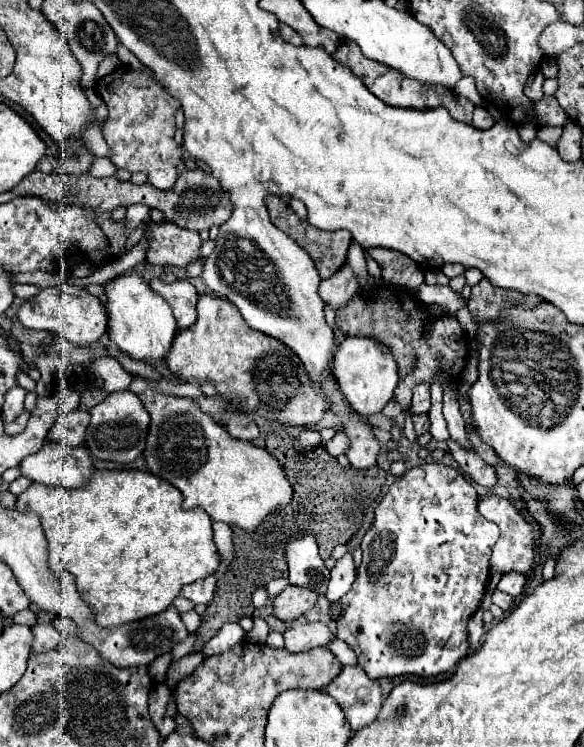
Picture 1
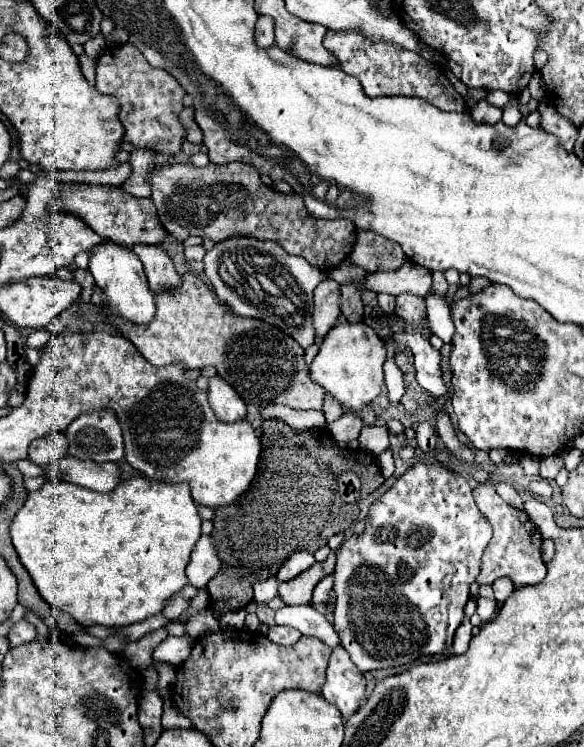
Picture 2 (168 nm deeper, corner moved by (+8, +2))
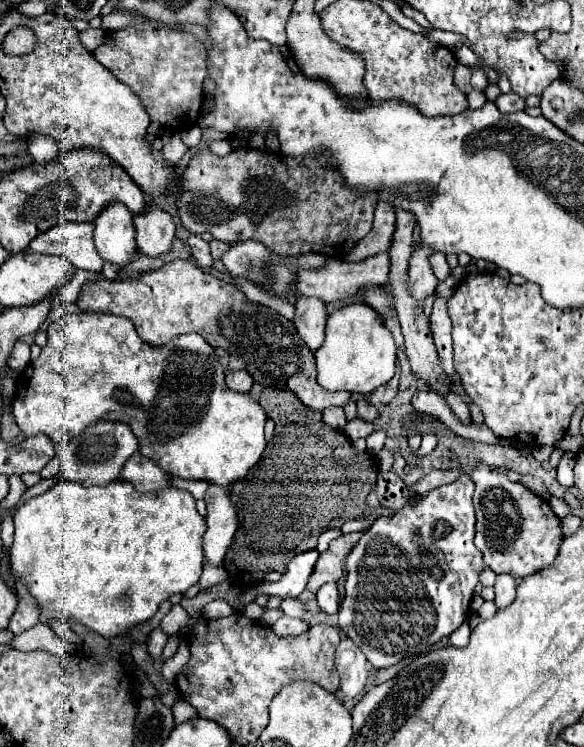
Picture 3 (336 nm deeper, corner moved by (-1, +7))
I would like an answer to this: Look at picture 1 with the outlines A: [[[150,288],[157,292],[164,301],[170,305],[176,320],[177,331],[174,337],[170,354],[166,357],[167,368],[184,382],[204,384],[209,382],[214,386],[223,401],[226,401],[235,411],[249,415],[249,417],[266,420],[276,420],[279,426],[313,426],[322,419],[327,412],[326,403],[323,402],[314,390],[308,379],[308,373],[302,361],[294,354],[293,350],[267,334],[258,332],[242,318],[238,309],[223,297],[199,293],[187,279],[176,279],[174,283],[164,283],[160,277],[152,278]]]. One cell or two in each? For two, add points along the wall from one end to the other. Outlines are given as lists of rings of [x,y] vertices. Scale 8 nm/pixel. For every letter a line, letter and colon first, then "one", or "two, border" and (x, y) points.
A: two, border (199, 293), (196, 305), (196, 319), (184, 329), (177, 329)

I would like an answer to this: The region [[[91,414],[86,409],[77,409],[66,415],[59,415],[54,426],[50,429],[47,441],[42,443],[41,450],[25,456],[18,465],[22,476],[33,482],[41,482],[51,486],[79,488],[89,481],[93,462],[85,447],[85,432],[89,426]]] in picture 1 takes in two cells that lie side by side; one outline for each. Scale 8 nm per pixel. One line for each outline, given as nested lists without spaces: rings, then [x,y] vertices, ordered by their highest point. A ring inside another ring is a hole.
[[[77,409],[66,415],[59,415],[50,429],[51,441],[63,446],[76,446],[85,443],[85,432],[89,426],[91,414],[86,409]]]
[[[50,437],[42,443],[41,450],[25,456],[17,468],[33,482],[67,488],[85,486],[94,469],[84,444],[63,446]]]

